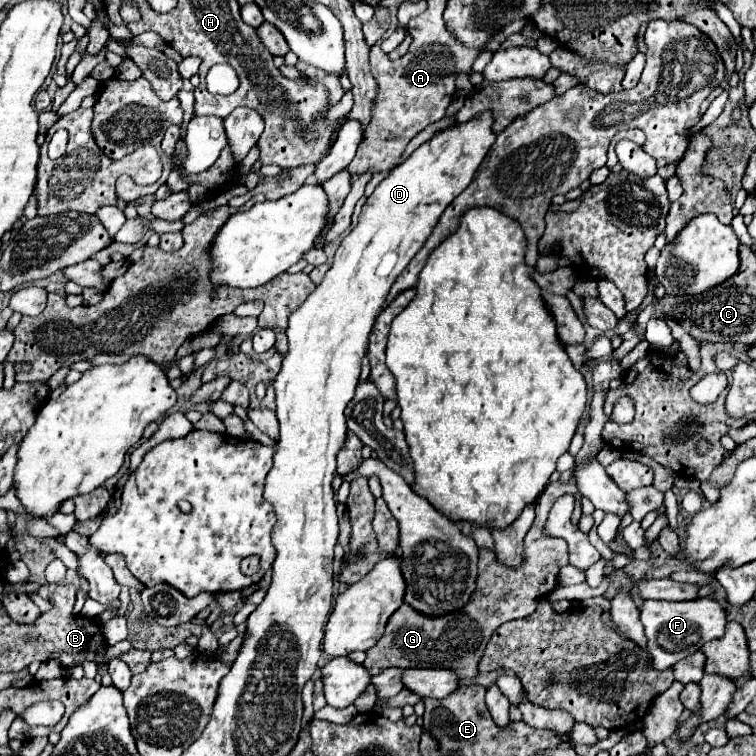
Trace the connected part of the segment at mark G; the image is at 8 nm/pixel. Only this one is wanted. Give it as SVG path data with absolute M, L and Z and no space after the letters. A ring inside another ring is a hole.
M574 480L570 482L554 482L544 488L544 492L536 498L536 520L524 538L524 562L520 566L508 568L504 562L498 562L496 554L488 548L480 548L480 562L478 562L478 588L472 592L464 610L442 614L442 616L426 616L414 610L410 604L402 604L396 610L382 634L382 638L366 652L364 666L370 670L372 676L380 674L384 668L392 666L420 666L420 668L454 668L458 678L474 678L478 674L478 662L490 640L492 632L516 618L530 616L536 608L534 600L550 594L556 588L556 576L562 566L568 564L568 544L562 538L552 538L544 532L544 524L548 512L556 498L562 494L572 494L576 498L571 522L578 524L581 516L581 498ZM396 662L426 662L426 664L396 664Z

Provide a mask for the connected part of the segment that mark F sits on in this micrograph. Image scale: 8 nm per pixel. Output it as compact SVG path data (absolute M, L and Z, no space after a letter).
M696 598L686 602L644 600L640 606L640 622L648 638L648 650L654 658L654 668L668 670L674 666L674 662L700 650L702 644L720 638L726 626L726 612L712 598Z

